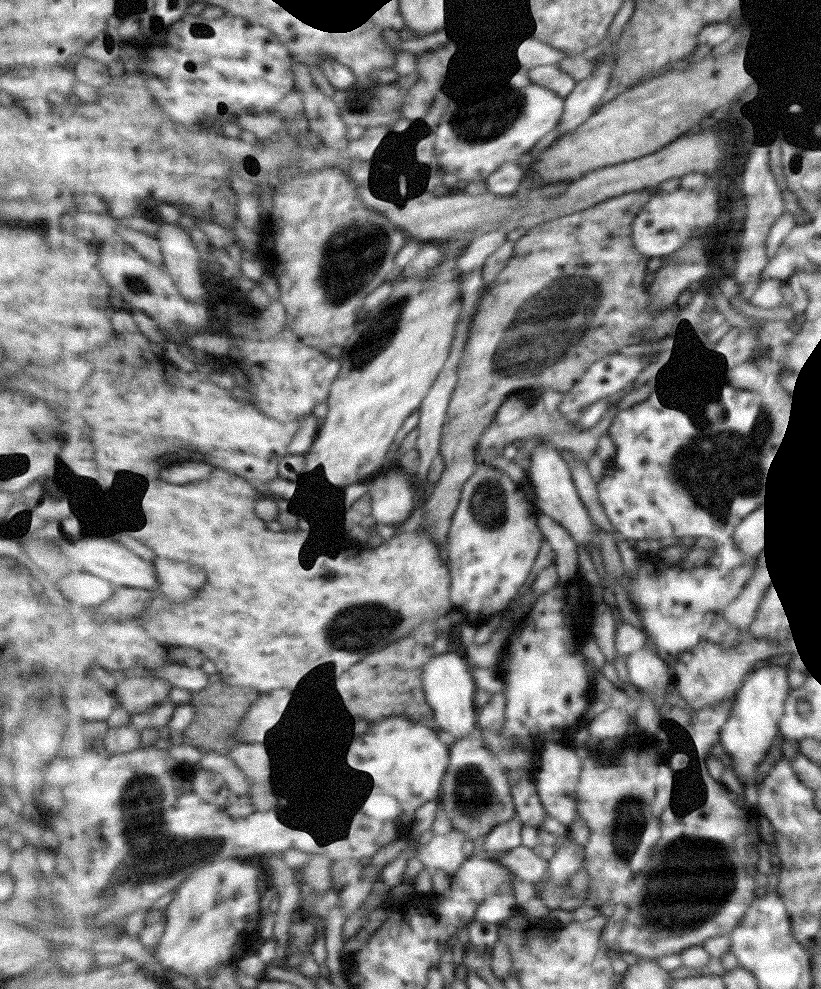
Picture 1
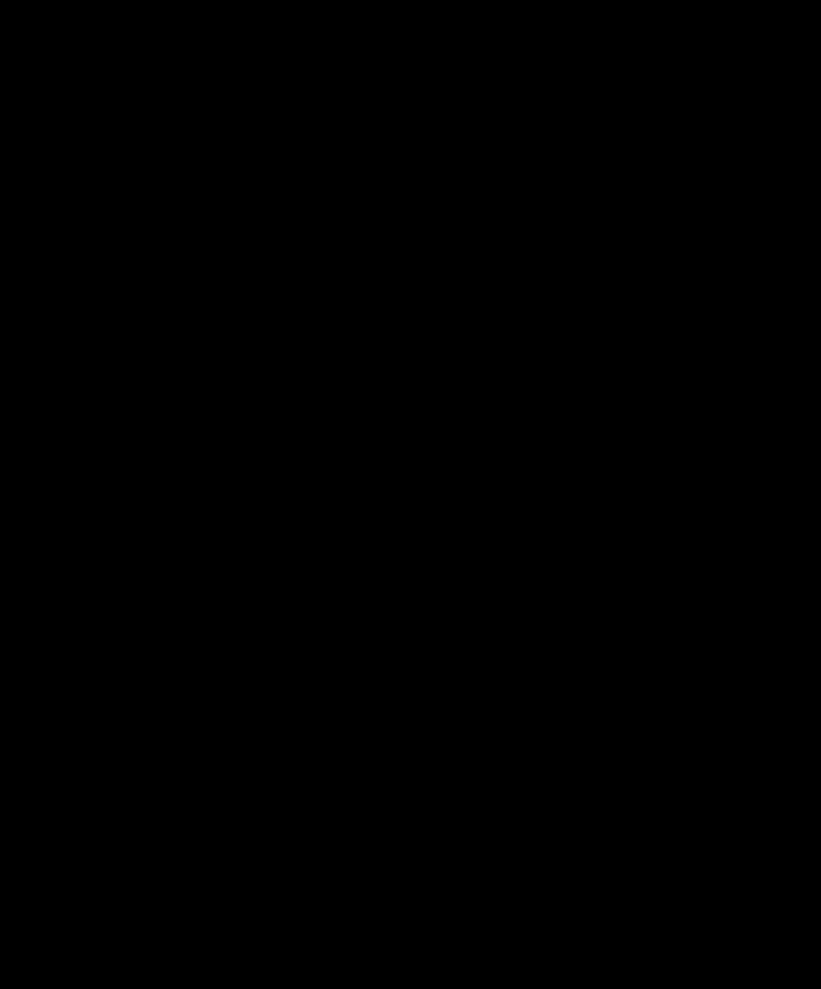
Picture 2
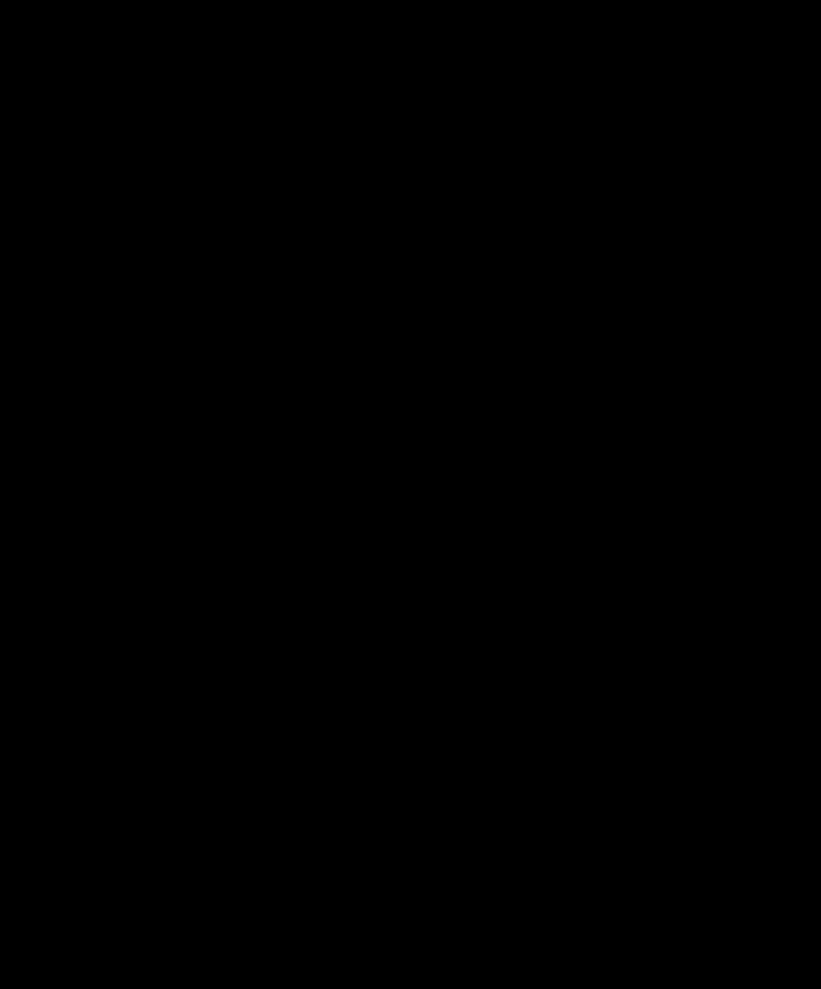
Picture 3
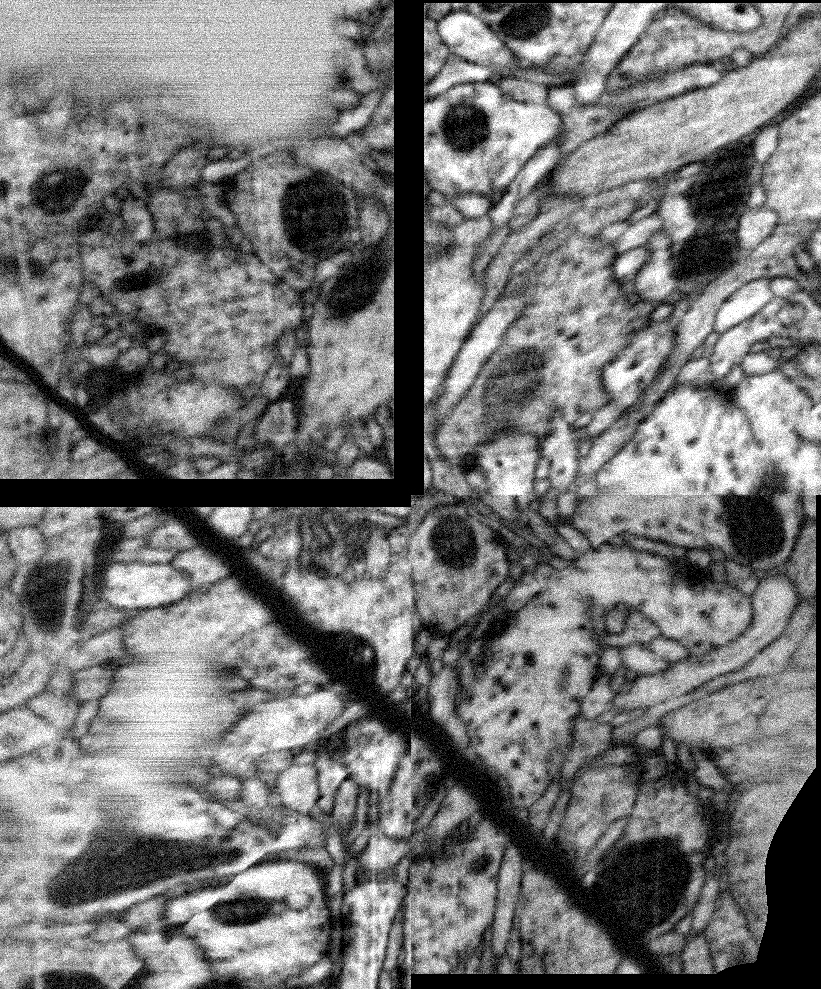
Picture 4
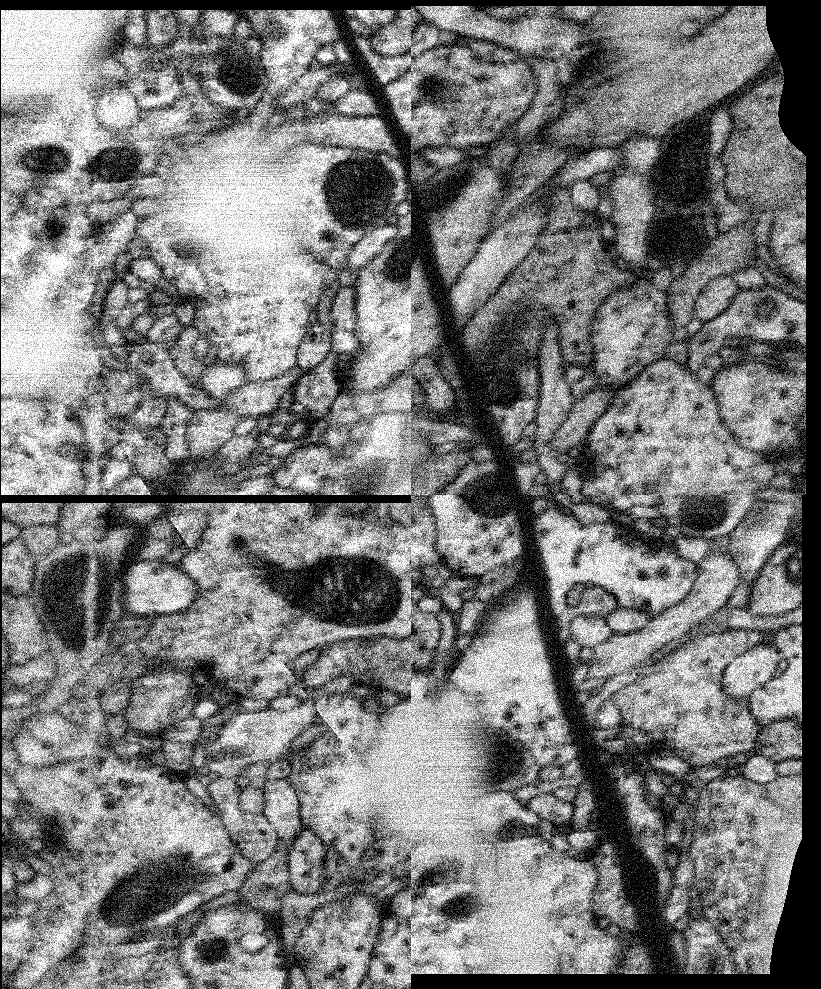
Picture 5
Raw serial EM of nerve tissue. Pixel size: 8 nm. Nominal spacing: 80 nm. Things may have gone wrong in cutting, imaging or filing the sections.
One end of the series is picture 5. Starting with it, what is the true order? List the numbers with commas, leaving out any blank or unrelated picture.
5, 4, 1

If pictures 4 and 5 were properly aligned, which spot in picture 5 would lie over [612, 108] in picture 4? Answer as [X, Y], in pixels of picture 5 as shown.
[577, 75]

